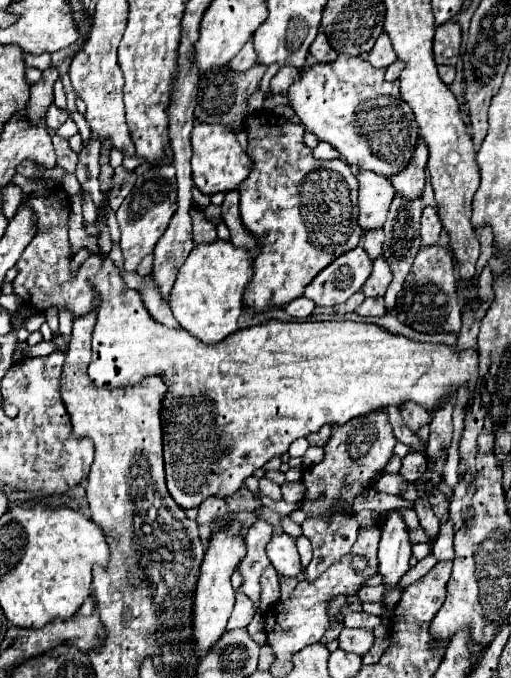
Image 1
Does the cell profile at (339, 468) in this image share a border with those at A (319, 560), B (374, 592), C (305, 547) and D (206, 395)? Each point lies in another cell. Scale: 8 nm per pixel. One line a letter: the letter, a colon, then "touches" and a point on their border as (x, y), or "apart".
A: touches (320, 515)
B: apart
C: apart
D: touches (357, 416)

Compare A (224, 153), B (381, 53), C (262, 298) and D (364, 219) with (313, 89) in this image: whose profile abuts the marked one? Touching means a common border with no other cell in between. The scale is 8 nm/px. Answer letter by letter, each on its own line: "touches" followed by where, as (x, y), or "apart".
A: apart
B: touches (373, 65)
C: touches (347, 163)
D: touches (373, 171)

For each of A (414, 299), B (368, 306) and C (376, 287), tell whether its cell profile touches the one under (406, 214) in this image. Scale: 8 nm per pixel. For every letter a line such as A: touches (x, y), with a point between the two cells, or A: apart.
A: touches (405, 278)
B: touches (384, 305)
C: touches (391, 273)

